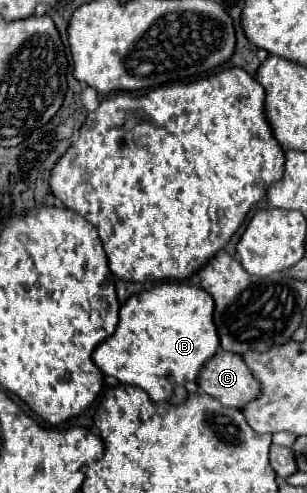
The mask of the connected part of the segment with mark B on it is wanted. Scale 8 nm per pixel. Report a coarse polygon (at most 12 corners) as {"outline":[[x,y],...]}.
{"outline":[[164,282],[120,308],[94,350],[166,402],[220,350],[212,296]]}

